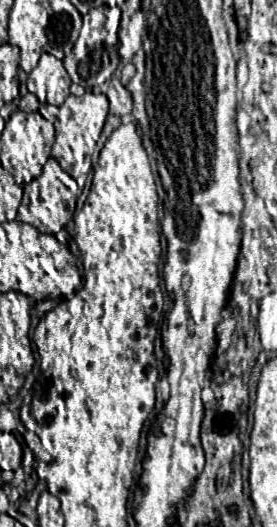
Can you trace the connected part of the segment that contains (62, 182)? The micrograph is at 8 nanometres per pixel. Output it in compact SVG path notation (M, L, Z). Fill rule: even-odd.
M49 158L43 166L43 172L31 180L31 184L23 187L23 202L19 206L17 220L35 226L43 234L57 234L76 211L76 203L81 189L75 179L61 170L55 158Z

